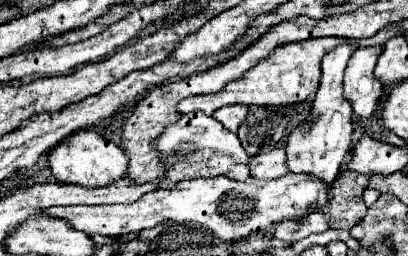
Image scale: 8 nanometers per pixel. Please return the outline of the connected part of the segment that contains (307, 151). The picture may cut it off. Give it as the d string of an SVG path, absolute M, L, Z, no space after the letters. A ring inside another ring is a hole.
M339 45L333 51L329 51L329 55L325 55L321 63L321 71L323 71L321 87L309 109L309 117L301 125L297 125L287 137L285 149L289 151L291 173L313 173L325 179L325 183L335 181L335 175L339 173L339 167L347 157L353 141L353 111L347 99L343 97L343 71L355 49L357 47L353 45Z

